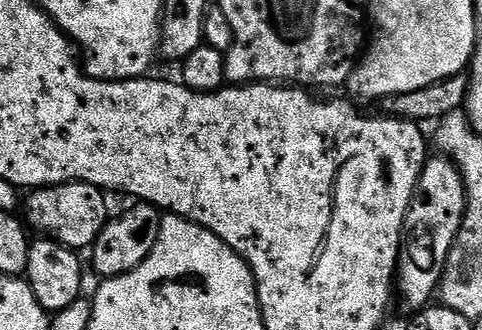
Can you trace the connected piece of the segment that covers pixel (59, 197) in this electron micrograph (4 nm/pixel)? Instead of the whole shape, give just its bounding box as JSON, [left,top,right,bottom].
[24,182,108,250]

